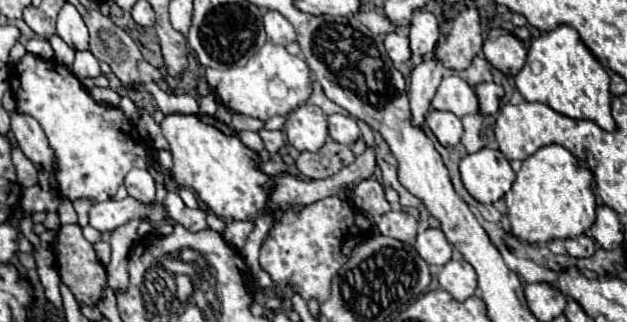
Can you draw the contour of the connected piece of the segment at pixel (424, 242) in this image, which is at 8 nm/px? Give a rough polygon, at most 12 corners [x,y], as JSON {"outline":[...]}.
{"outline":[[439,228],[417,236],[415,248],[427,264],[447,264],[451,244]]}

